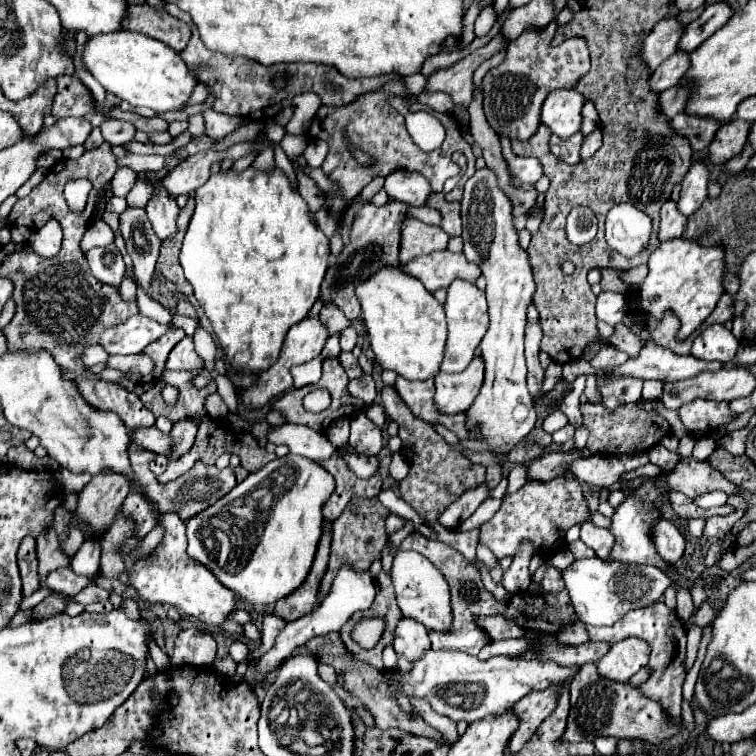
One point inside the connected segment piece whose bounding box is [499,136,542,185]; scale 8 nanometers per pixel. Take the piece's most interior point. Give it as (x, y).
(527, 169)

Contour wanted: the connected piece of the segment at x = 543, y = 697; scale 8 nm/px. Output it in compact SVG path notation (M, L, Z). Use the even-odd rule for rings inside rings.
M552 685L544 691L532 691L530 695L520 699L512 707L512 713L518 717L520 725L508 739L506 751L516 755L522 749L522 745L534 735L538 725L552 713L552 707L556 707L556 689L558 687L560 685Z

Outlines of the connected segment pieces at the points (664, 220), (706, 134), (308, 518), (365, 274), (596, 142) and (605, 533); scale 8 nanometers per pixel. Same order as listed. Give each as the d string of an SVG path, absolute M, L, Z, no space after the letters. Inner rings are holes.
M666 201L664 207L660 209L660 229L658 229L658 239L668 241L676 239L682 235L686 227L686 217L678 213L678 207L674 201Z
M686 113L676 115L676 119L672 119L670 123L672 123L672 131L676 131L676 135L684 135L690 141L692 151L702 151L704 147L708 147L710 141L714 139L714 133L720 127L720 123L714 119L694 117L694 115L686 115Z
M288 453L286 457L278 457L272 463L264 465L262 469L258 469L256 473L250 473L242 483L238 483L226 497L222 497L216 505L208 507L206 511L202 511L200 515L192 517L186 523L188 529L188 555L196 561L200 561L204 567L208 567L214 577L228 589L232 589L240 601L244 601L246 605L260 605L260 607L268 607L274 605L276 601L284 599L284 595L290 595L290 591L296 591L296 587L300 587L300 583L304 583L314 555L316 555L316 547L322 535L322 505L326 503L328 495L334 491L334 479L330 473L326 473L320 465L316 465L314 461L300 457L300 455L292 455ZM216 521L224 521L224 529L216 529ZM212 533L214 537L214 545L208 541L206 537Z
M390 201L384 207L376 207L372 203L366 203L352 221L350 229L350 241L342 247L336 261L328 267L324 283L320 287L320 299L324 305L332 303L338 309L344 311L348 319L358 319L362 309L360 301L356 299L354 287L356 283L362 283L364 279L370 279L372 273L376 273L380 267L398 267L398 247L400 247L400 227L404 221L406 205L398 201Z
M596 129L596 131L592 131L586 139L584 139L584 143L582 143L582 149L580 149L580 157L582 159L588 159L588 157L592 157L598 149L600 149L600 143L602 143L602 133L600 133L600 129Z
M590 521L582 523L580 539L582 539L588 547L592 547L600 559L606 559L606 557L610 555L610 551L612 551L612 543L614 543L612 533L610 533L608 529L600 529L600 527L592 525Z

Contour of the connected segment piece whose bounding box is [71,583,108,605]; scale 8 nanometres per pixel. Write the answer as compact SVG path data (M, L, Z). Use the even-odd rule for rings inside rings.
M88 585L86 589L82 589L76 597L71 598L76 603L82 603L82 605L88 605L88 603L98 603L98 601L104 601L108 599L108 591L102 589L100 585Z

